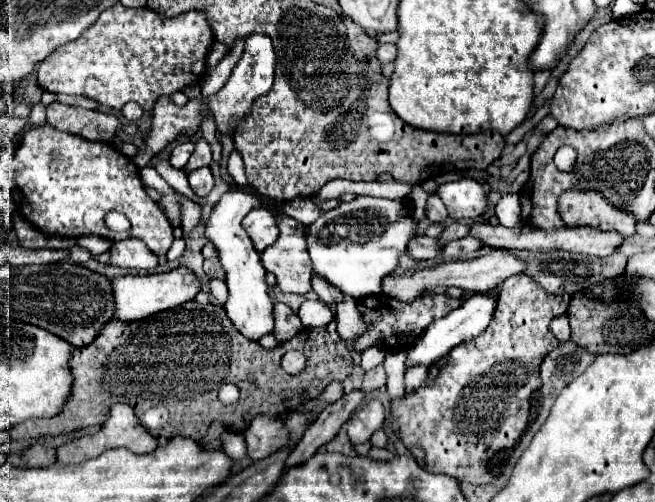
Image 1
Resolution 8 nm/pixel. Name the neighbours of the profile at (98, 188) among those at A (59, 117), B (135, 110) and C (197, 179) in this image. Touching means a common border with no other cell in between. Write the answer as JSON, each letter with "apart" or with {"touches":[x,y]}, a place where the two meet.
{"A":{"touches":[78,135]},"B":"apart","C":"apart"}

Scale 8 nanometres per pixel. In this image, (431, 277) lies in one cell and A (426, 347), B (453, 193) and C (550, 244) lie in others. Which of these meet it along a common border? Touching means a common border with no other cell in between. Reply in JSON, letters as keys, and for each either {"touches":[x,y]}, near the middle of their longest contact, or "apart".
{"A":{"touches":[480,292]},"B":"apart","C":{"touches":[506,250]}}

